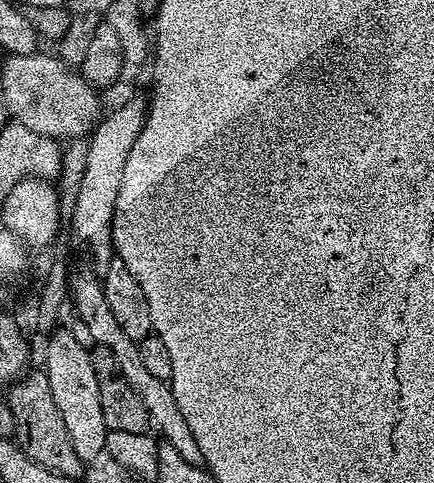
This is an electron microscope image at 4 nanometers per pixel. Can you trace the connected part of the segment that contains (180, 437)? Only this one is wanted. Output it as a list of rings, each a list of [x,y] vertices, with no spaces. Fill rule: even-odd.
[[[88,272],[88,274],[79,275],[77,279],[75,277],[72,279],[72,304],[77,309],[78,316],[85,321],[85,330],[94,338],[92,341],[98,346],[109,346],[111,352],[115,352],[115,360],[119,360],[119,372],[123,372],[123,376],[127,376],[127,384],[131,384],[131,388],[135,388],[135,392],[139,392],[139,400],[143,400],[143,404],[149,409],[150,423],[156,429],[157,426],[161,429],[160,437],[171,448],[175,448],[175,452],[179,452],[179,456],[183,456],[183,460],[196,466],[202,465],[203,459],[199,443],[195,440],[195,435],[191,432],[191,427],[187,424],[183,412],[179,410],[172,385],[151,376],[151,368],[147,368],[147,364],[143,364],[140,345],[135,340],[131,340],[131,336],[124,334],[123,328],[119,328],[119,323],[115,320],[115,315],[111,313],[111,308],[107,308],[105,287],[94,273]]]

